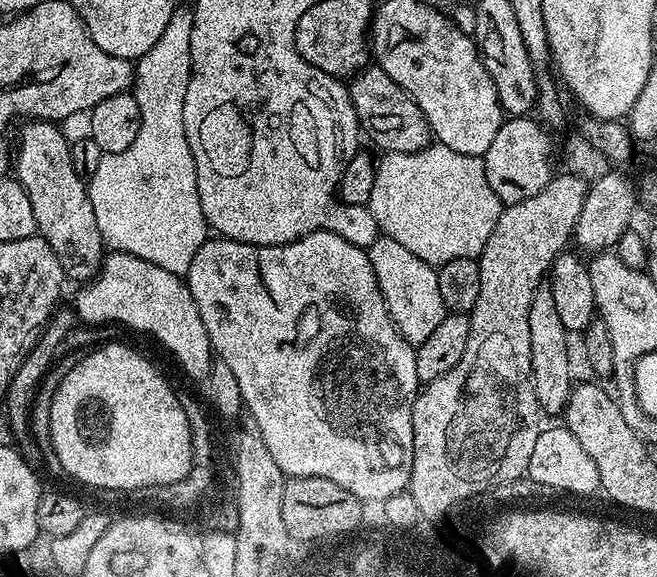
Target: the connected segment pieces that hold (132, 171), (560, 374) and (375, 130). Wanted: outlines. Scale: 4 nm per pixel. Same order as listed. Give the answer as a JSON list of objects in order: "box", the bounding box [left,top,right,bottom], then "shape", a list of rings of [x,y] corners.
[{"box":[86,6,210,277],"shape":[[[184,6],[177,7],[176,12],[170,18],[170,22],[166,22],[166,30],[162,30],[158,42],[154,42],[154,46],[150,46],[150,50],[146,50],[146,54],[142,54],[140,59],[135,61],[134,95],[142,114],[142,122],[138,126],[138,138],[134,138],[134,142],[130,142],[130,146],[126,146],[126,150],[103,153],[101,162],[98,163],[98,170],[95,171],[92,180],[87,181],[86,184],[90,206],[94,206],[94,218],[98,218],[98,230],[102,234],[105,245],[113,252],[134,254],[146,262],[154,262],[154,266],[162,266],[162,270],[170,270],[170,274],[179,277],[188,273],[190,261],[194,259],[194,254],[198,254],[198,250],[210,236],[208,220],[202,214],[202,202],[198,202],[198,178],[194,166],[194,154],[190,150],[190,142],[186,138],[186,130],[182,122],[182,106],[186,102],[186,86],[190,86],[190,74],[192,73],[192,59],[190,58],[191,29],[192,8],[188,6],[186,8]]]},{"box":[530,282,574,417],"shape":[[[541,282],[534,290],[534,298],[530,302],[530,362],[532,363],[532,385],[534,394],[540,403],[541,413],[559,417],[564,410],[564,403],[568,401],[568,395],[574,387],[572,380],[572,360],[568,357],[568,337],[570,332],[564,328],[562,321],[558,318],[557,307],[554,306],[554,296],[548,282]]]},{"box":[346,66,433,153],"shape":[[[365,66],[347,81],[346,87],[361,133],[367,139],[369,136],[381,148],[381,153],[416,152],[428,147],[433,134],[422,110],[418,110],[418,102],[414,102],[414,98],[410,98],[410,94],[406,94],[406,90],[402,90],[402,86],[386,74],[386,70],[378,66]]]}]

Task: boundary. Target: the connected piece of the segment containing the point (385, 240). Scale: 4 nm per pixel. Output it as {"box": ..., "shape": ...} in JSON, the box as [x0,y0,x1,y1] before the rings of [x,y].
{"box":[366,235,442,346],"shape":[[[380,235],[372,245],[366,250],[368,257],[370,258],[370,266],[374,266],[374,274],[378,278],[378,286],[382,290],[382,298],[386,302],[386,306],[390,310],[390,318],[396,324],[396,328],[405,336],[408,343],[417,346],[426,341],[426,338],[430,337],[430,324],[436,316],[436,308],[438,306],[432,306],[432,304],[438,304],[434,302],[432,298],[438,298],[442,294],[436,294],[434,288],[434,282],[438,282],[438,271],[433,265],[422,262],[422,258],[418,258],[418,254],[412,253],[410,250],[406,250],[406,246],[401,246],[399,242],[394,242],[394,238],[389,236]]]}

